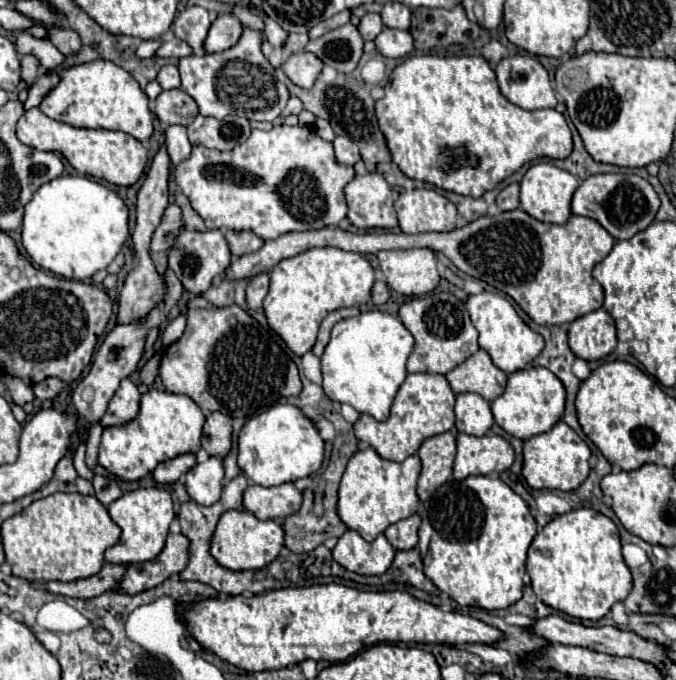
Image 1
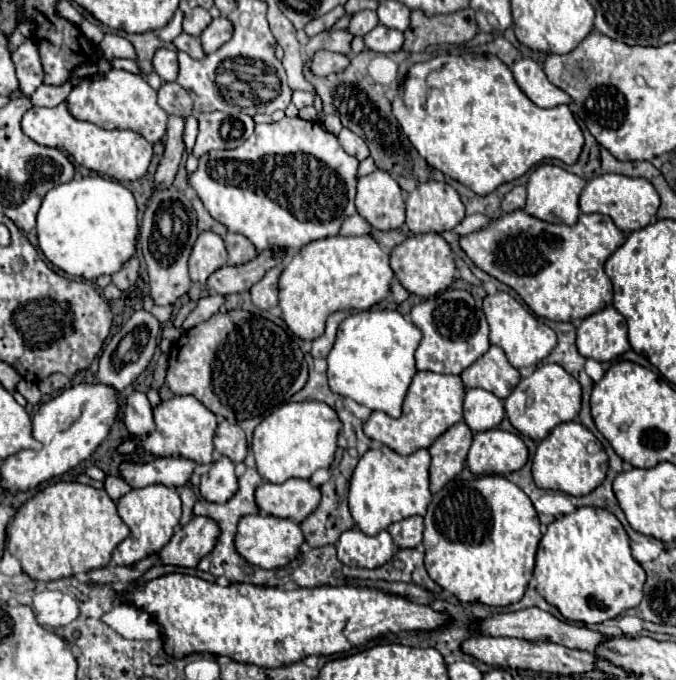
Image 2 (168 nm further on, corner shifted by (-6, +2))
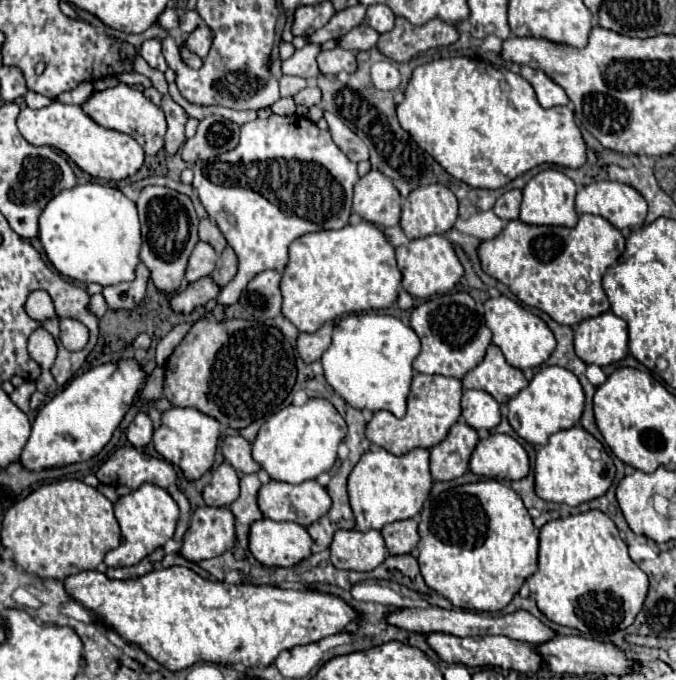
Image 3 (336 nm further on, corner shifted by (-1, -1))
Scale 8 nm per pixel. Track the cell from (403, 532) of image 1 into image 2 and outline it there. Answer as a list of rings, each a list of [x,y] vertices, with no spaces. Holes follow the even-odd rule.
[[[410,516],[406,520],[394,522],[388,526],[388,532],[398,548],[416,548],[422,542],[422,516]]]

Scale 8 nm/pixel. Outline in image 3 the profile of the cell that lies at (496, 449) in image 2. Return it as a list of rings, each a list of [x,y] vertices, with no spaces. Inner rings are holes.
[[[491,433],[479,439],[469,469],[479,477],[489,479],[523,479],[529,473],[529,457],[519,441],[509,435]]]

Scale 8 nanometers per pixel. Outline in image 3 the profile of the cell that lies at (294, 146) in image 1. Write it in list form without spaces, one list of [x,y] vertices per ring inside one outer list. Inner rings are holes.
[[[271,115],[269,119],[245,123],[241,127],[241,141],[233,151],[227,151],[213,161],[197,161],[193,165],[193,173],[193,187],[197,189],[205,211],[211,219],[217,219],[217,227],[239,257],[239,271],[235,279],[231,279],[217,297],[217,303],[225,307],[239,301],[241,291],[257,273],[267,269],[281,273],[289,259],[289,245],[301,235],[325,229],[343,229],[349,223],[353,187],[359,181],[357,163],[351,163],[339,151],[329,131],[321,131],[315,123],[301,115]]]

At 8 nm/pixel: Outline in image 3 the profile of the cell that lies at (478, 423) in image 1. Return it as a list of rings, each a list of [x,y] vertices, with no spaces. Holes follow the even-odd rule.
[[[463,391],[463,419],[473,429],[495,429],[501,421],[499,403],[487,391]]]

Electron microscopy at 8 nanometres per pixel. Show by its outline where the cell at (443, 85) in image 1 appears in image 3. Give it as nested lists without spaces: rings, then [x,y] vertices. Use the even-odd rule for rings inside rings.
[[[469,57],[437,59],[419,65],[405,87],[403,103],[397,105],[397,119],[415,143],[427,151],[451,177],[475,189],[505,187],[509,181],[541,163],[555,163],[573,169],[585,163],[587,147],[569,107],[543,109],[537,103],[533,87],[521,75]]]

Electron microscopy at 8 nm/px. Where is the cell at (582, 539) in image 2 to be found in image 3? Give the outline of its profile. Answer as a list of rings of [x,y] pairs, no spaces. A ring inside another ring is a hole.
[[[601,511],[549,521],[539,533],[539,569],[527,579],[531,597],[547,619],[605,639],[635,621],[647,595],[647,575],[631,561],[615,523]]]

